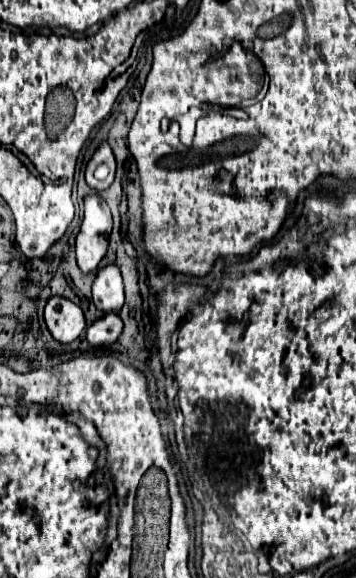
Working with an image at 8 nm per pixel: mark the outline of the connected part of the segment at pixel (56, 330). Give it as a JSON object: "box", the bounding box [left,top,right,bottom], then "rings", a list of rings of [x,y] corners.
{"box":[44,295,86,343],"rings":[[[54,295],[48,299],[44,319],[52,337],[60,343],[72,343],[84,331],[86,321],[82,309],[66,297]]]}

